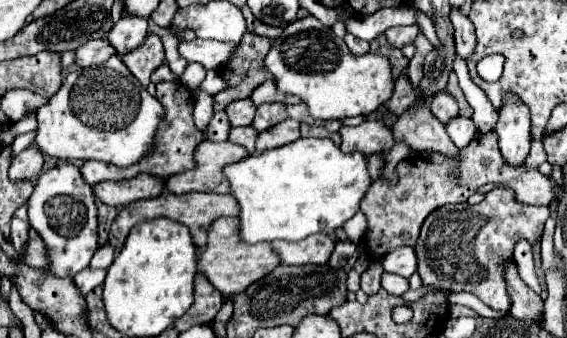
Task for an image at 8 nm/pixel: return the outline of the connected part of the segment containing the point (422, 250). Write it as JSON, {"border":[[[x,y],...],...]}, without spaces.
{"border":[[[492,189],[480,205],[446,205],[432,211],[420,231],[416,243],[418,273],[424,285],[442,291],[468,291],[474,293],[492,309],[508,311],[508,283],[504,279],[504,269],[512,261],[514,245],[526,239],[530,245],[540,241],[544,221],[550,217],[548,207],[524,205],[516,201],[510,189]]]}

